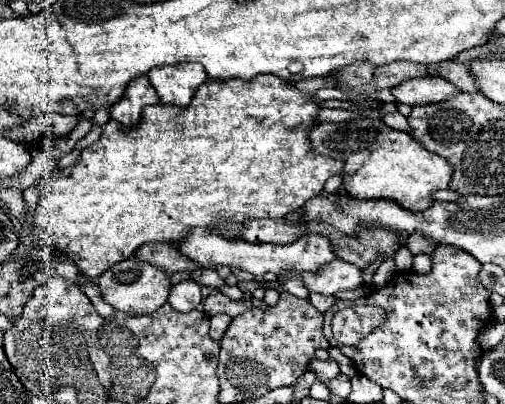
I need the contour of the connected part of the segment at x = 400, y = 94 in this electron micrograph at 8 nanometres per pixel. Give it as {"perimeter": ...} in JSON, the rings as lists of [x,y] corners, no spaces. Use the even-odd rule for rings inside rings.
{"perimeter":[[[423,77],[423,79],[411,79],[407,83],[401,83],[399,87],[391,89],[393,97],[399,103],[407,103],[411,107],[415,105],[431,105],[441,103],[455,95],[459,89],[449,83],[443,77]]]}

